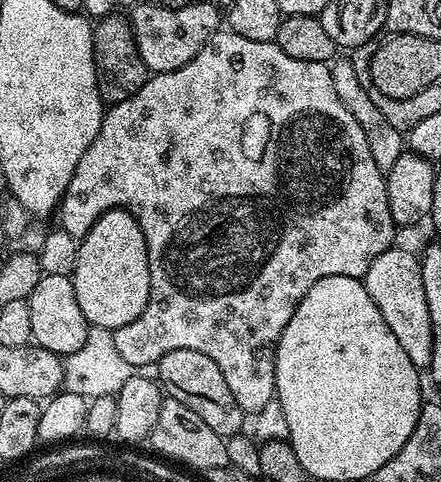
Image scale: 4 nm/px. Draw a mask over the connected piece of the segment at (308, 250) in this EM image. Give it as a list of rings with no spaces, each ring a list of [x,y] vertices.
[[[228,29],[211,36],[207,45],[203,45],[203,49],[199,49],[199,53],[195,53],[187,65],[174,71],[150,74],[139,93],[127,97],[127,101],[112,104],[106,110],[95,141],[91,141],[91,145],[87,145],[87,153],[79,157],[79,165],[75,165],[75,173],[61,199],[59,227],[80,241],[91,225],[103,217],[103,213],[118,209],[130,211],[139,221],[147,241],[147,261],[151,269],[151,293],[147,309],[143,309],[143,313],[139,313],[131,325],[123,325],[113,332],[120,356],[129,365],[139,368],[148,363],[157,364],[164,355],[175,349],[195,349],[195,353],[203,353],[203,357],[211,357],[211,361],[219,365],[219,373],[223,373],[227,389],[231,389],[235,401],[239,401],[239,409],[249,417],[256,415],[263,405],[267,405],[267,401],[275,397],[277,342],[287,321],[291,321],[299,301],[303,301],[307,289],[311,289],[311,285],[323,277],[342,275],[364,280],[367,269],[371,269],[371,261],[375,261],[379,253],[395,243],[395,224],[387,205],[385,175],[371,158],[371,149],[367,149],[367,137],[363,137],[359,121],[355,121],[355,117],[347,113],[343,101],[339,101],[339,93],[335,93],[328,66],[311,61],[295,61],[295,57],[287,57],[287,53],[283,53],[276,42],[247,41],[247,37],[239,37],[239,33]]]

